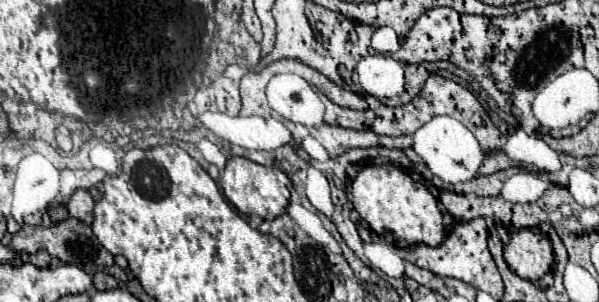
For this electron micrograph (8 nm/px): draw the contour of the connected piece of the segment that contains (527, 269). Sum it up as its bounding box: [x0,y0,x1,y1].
[504,228,554,282]

